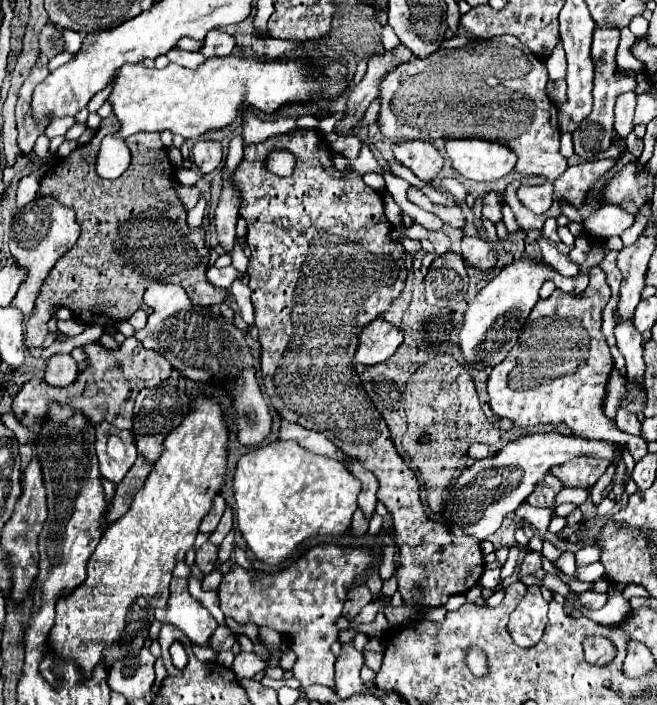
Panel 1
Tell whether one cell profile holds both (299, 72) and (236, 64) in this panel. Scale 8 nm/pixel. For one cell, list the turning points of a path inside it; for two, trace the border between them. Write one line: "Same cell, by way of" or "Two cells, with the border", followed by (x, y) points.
Same cell, by way of (266, 76)

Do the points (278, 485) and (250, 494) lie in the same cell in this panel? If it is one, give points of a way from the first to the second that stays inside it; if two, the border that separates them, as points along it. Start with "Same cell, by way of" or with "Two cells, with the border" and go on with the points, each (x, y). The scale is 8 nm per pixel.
Same cell, by way of (258, 478)

